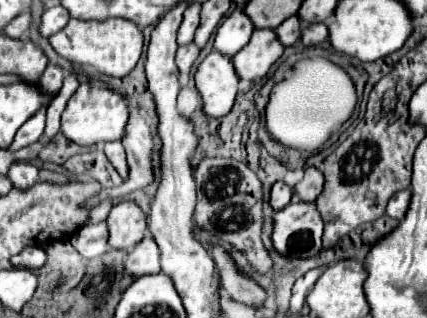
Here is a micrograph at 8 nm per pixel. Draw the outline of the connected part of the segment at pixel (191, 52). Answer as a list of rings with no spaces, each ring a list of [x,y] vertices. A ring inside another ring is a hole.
[[[193,42],[187,44],[187,46],[177,48],[175,64],[177,64],[177,68],[179,68],[179,82],[181,82],[181,86],[187,84],[187,80],[189,80],[189,70],[191,70],[193,62],[197,60],[197,56],[199,56],[199,48],[197,48]]]

